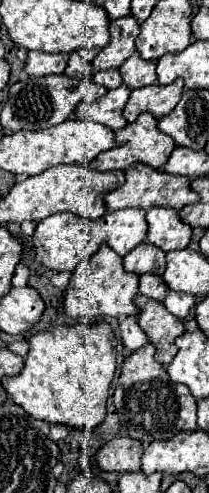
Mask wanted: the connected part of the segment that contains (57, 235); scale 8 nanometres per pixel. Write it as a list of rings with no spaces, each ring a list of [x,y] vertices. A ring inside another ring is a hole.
[[[144,209],[108,211],[96,221],[84,221],[82,217],[76,217],[74,213],[56,213],[36,225],[36,231],[32,235],[34,249],[44,267],[48,267],[52,271],[72,273],[80,265],[80,261],[90,259],[102,245],[108,245],[120,257],[124,257],[128,251],[132,251],[136,245],[140,245],[144,241],[144,233],[146,233],[144,217],[146,217]]]

